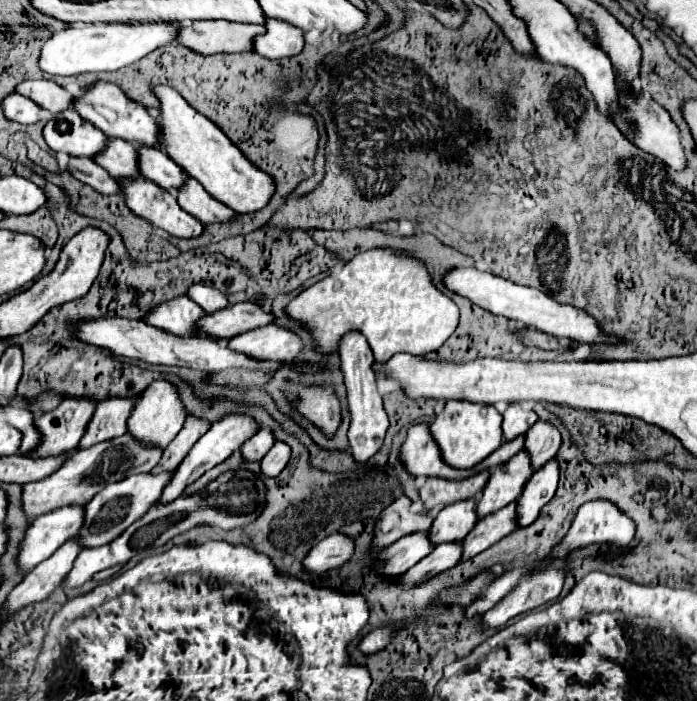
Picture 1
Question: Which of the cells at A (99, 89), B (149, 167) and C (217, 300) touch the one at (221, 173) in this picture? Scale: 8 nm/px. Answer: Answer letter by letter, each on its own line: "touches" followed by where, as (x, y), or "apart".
A: touches (158, 133)
B: touches (174, 160)
C: apart

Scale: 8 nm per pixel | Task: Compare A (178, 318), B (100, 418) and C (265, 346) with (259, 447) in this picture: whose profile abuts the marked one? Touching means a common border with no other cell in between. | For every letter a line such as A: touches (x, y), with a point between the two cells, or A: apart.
A: apart
B: apart
C: apart

